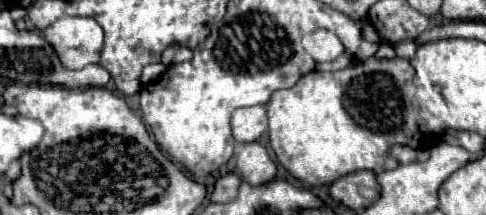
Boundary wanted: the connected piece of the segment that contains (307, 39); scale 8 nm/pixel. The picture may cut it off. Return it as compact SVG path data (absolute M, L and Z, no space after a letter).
M316 30L316 32L308 34L308 36L304 36L302 44L304 44L306 52L316 62L332 62L340 54L346 52L346 48L340 42L340 38L334 32L330 32L330 30Z

